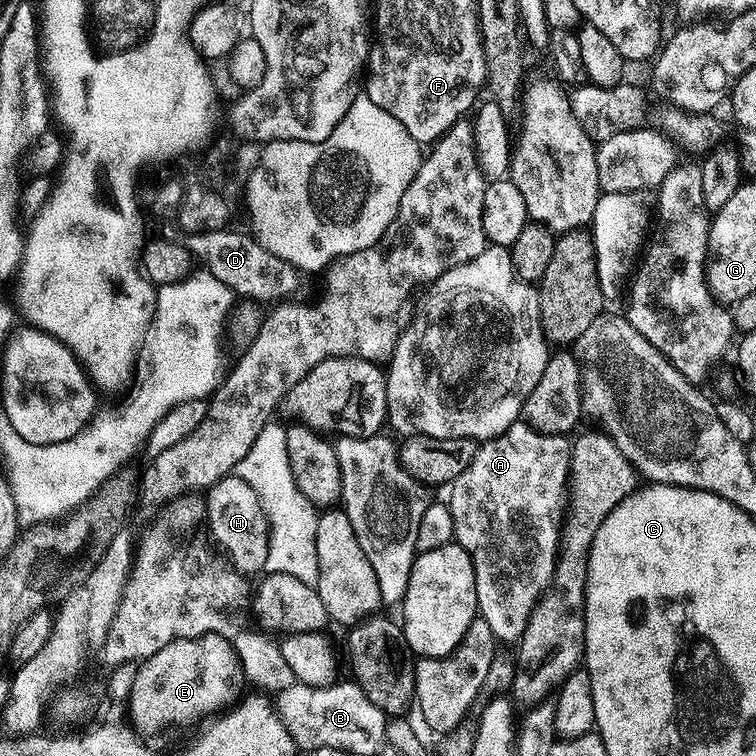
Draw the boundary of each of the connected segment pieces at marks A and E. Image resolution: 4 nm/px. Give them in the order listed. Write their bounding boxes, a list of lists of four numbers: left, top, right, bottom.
[[446,422,572,645],[126,634,242,734]]

